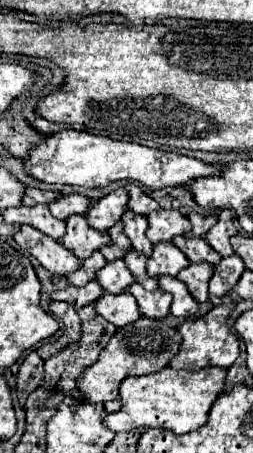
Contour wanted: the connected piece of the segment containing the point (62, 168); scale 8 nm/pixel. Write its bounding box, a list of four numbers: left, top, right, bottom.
[24,129,222,189]

